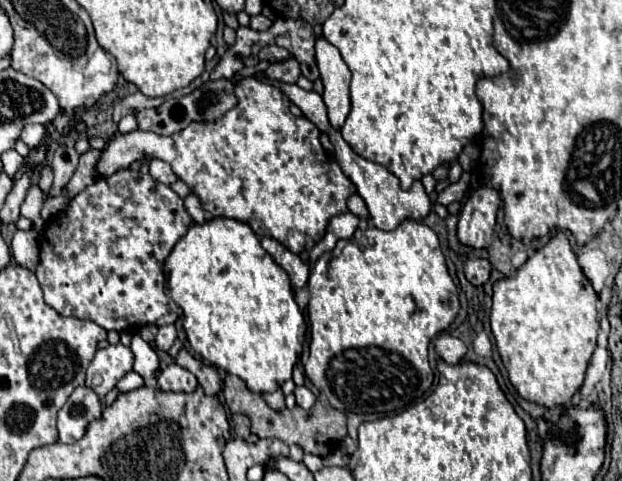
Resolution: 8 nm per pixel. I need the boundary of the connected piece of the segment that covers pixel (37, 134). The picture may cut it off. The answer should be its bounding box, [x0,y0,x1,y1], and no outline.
[21,123,45,149]

